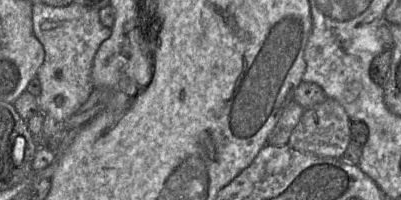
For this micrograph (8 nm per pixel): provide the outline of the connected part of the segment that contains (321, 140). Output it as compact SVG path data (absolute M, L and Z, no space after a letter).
M327 98L323 103L305 109L287 145L297 151L319 157L341 158L351 142L350 124L351 120L341 104Z

